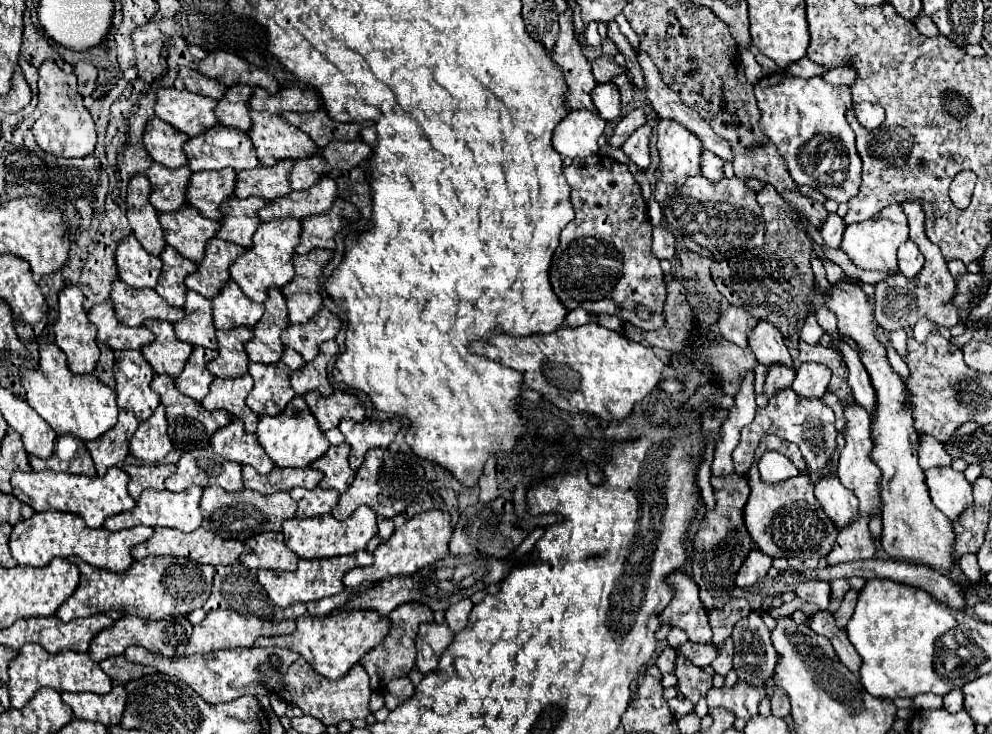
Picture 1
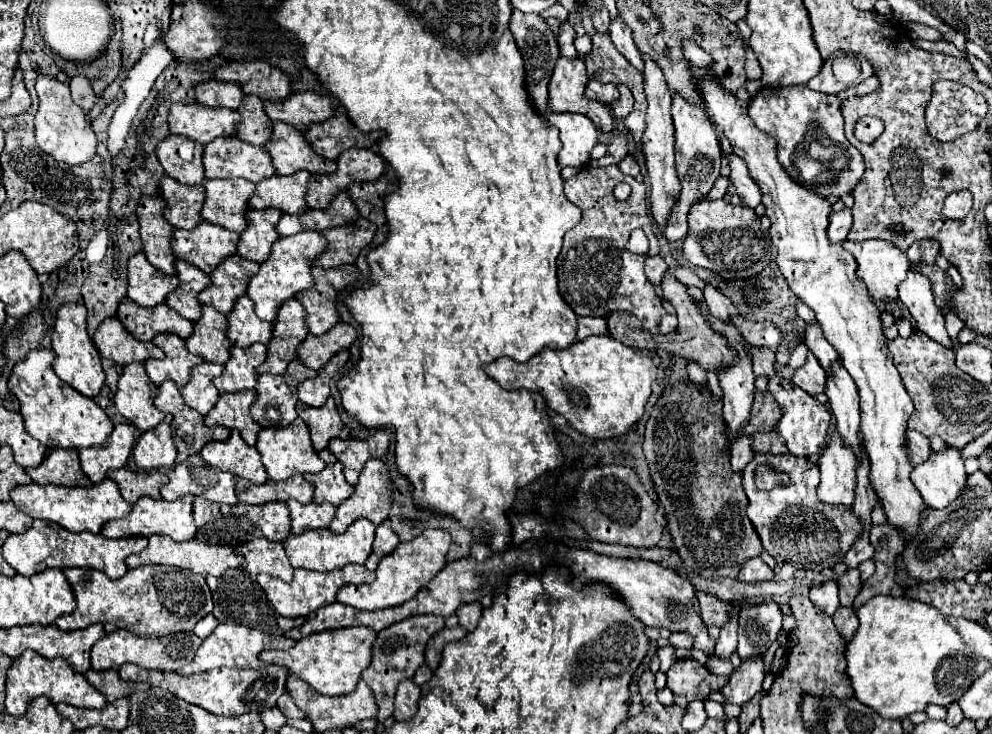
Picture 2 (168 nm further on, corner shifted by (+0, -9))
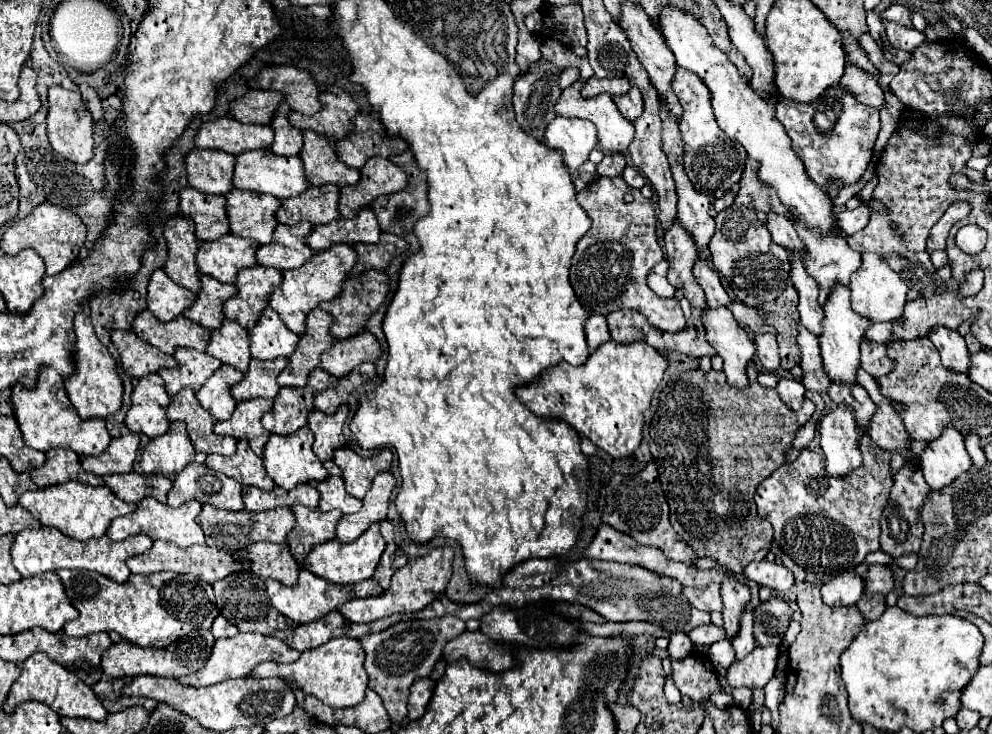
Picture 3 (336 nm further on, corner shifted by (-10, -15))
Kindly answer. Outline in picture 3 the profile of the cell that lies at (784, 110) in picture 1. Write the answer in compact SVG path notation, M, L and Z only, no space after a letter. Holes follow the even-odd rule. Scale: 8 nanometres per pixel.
M841 84L831 86L819 100L807 104L781 98L777 102L775 116L785 126L785 132L791 138L791 146L803 160L807 174L821 190L829 188L827 178L837 178L845 186L851 186L863 176L867 164L871 162L873 146L879 132L879 110L861 104L855 94L847 92L847 88L843 88ZM819 110L823 110L827 120L831 122L831 128L827 132L821 132L815 124L815 114Z

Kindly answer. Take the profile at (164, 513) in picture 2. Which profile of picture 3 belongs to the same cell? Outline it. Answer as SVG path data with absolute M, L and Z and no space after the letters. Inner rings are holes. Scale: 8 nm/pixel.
M143 498L131 514L127 514L123 518L115 518L111 522L111 526L107 528L107 536L111 540L123 540L123 538L133 536L137 532L143 532L151 540L167 540L167 542L173 542L173 544L177 544L181 548L187 548L191 544L205 544L203 530L199 528L199 524L195 520L199 516L199 512L201 512L201 504L197 500L185 502L179 508L171 508L167 504L161 504L155 498Z

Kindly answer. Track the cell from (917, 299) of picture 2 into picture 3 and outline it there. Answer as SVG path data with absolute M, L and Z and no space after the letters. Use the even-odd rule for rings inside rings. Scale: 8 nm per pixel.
M935 328L929 340L939 350L941 364L945 368L949 368L955 374L969 374L969 352L963 336L957 330L951 332L947 328Z

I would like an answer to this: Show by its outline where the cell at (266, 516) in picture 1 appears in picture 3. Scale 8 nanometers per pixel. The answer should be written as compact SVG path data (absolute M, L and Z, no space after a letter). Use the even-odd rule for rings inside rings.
M203 504L201 514L197 516L207 544L221 548L225 552L235 552L245 548L247 544L255 544L255 542L275 542L275 544L285 544L287 542L287 532L295 526L295 516L291 512L291 508L273 508L267 512L231 512L231 510L219 510L211 504Z

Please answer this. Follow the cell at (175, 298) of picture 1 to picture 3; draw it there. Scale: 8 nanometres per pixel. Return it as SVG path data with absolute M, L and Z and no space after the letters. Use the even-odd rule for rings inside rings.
M207 274L201 276L201 292L191 308L183 312L185 318L197 322L199 326L205 326L209 330L215 330L223 324L225 314L223 314L223 304L237 294L237 286L223 284Z

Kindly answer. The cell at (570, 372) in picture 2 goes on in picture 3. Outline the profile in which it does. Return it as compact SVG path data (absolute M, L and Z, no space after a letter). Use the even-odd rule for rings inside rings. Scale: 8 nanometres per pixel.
M609 340L601 344L583 366L575 368L561 362L559 366L547 368L539 382L517 388L517 398L537 416L563 420L609 456L625 458L641 444L645 412L651 406L651 396L667 364L667 358L643 340L633 344L615 344Z

